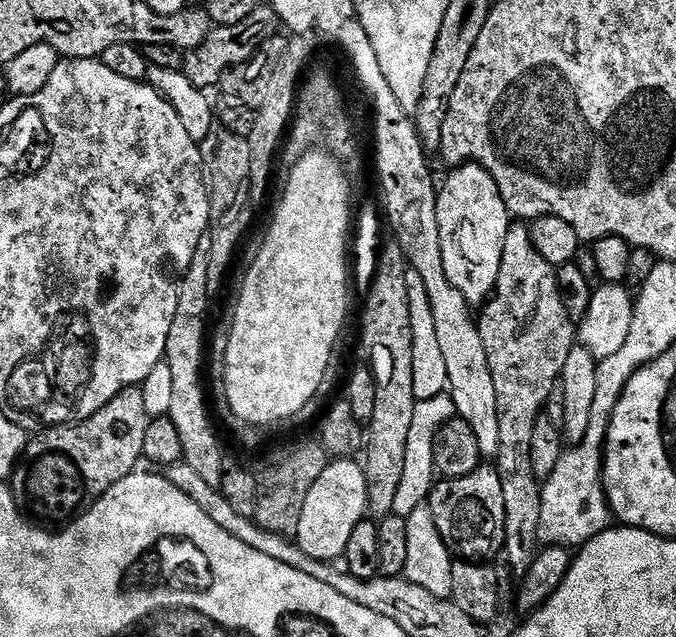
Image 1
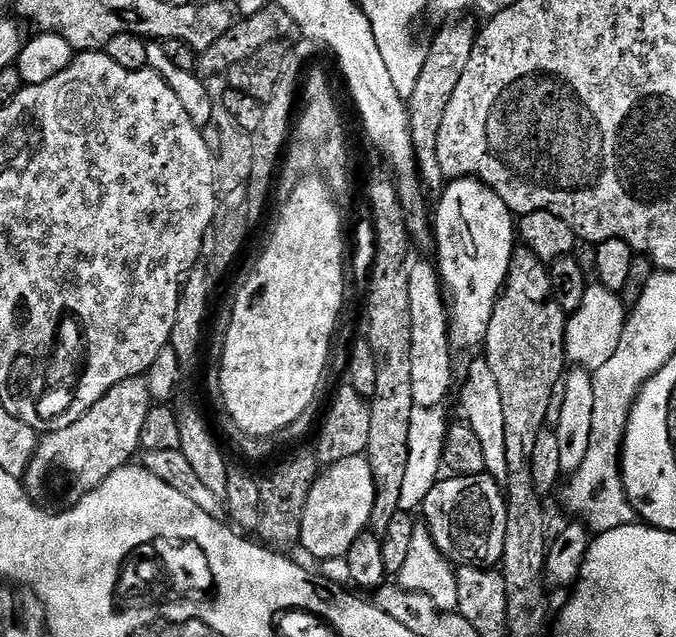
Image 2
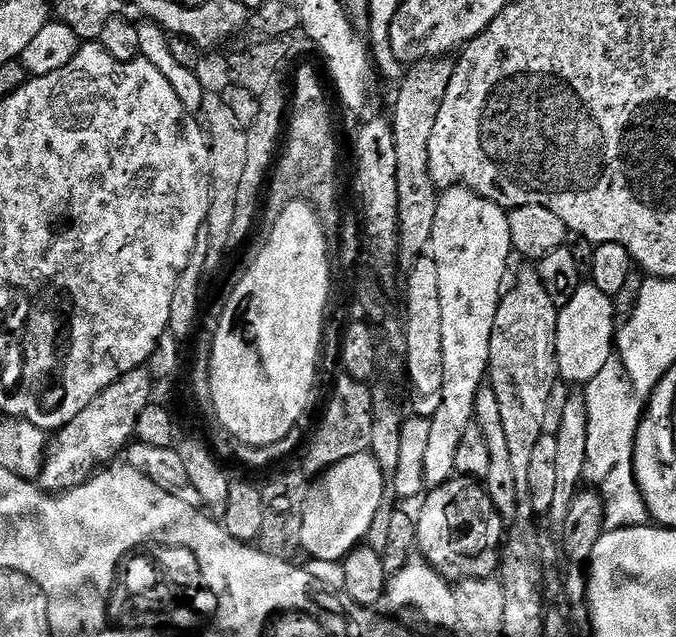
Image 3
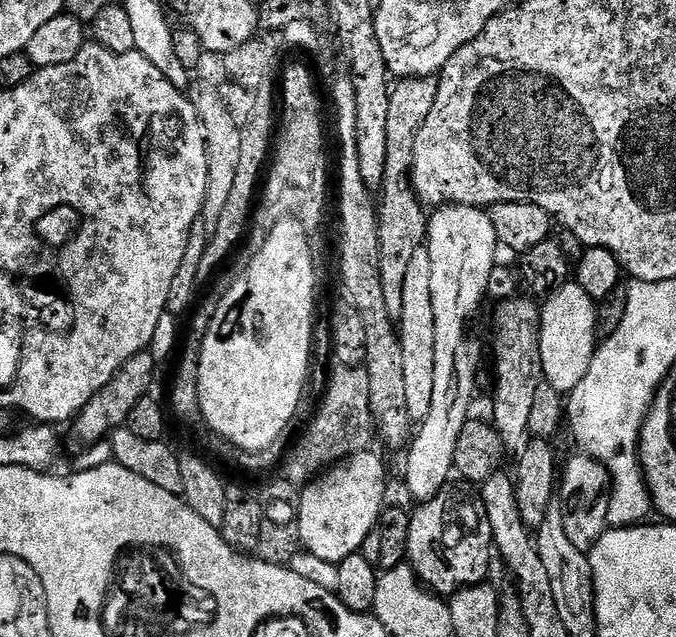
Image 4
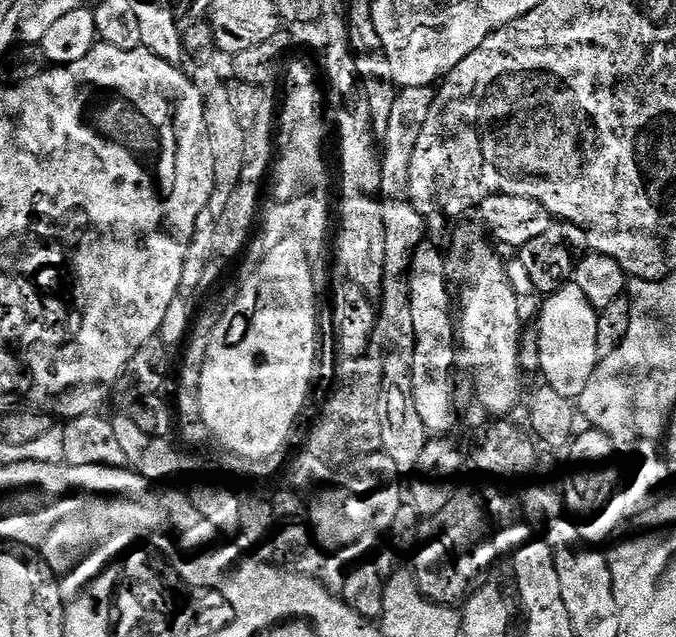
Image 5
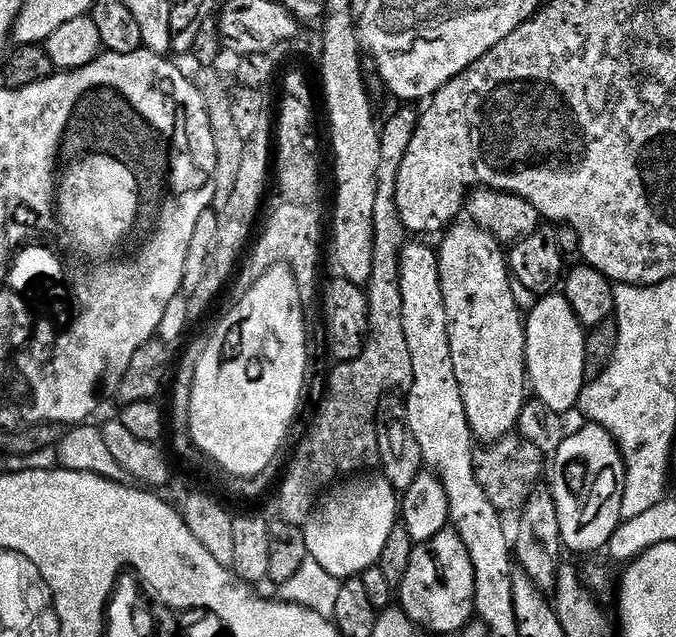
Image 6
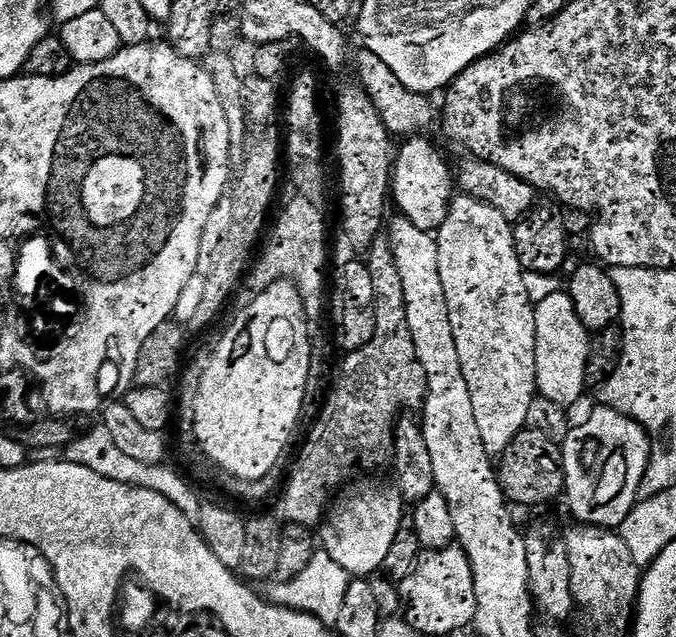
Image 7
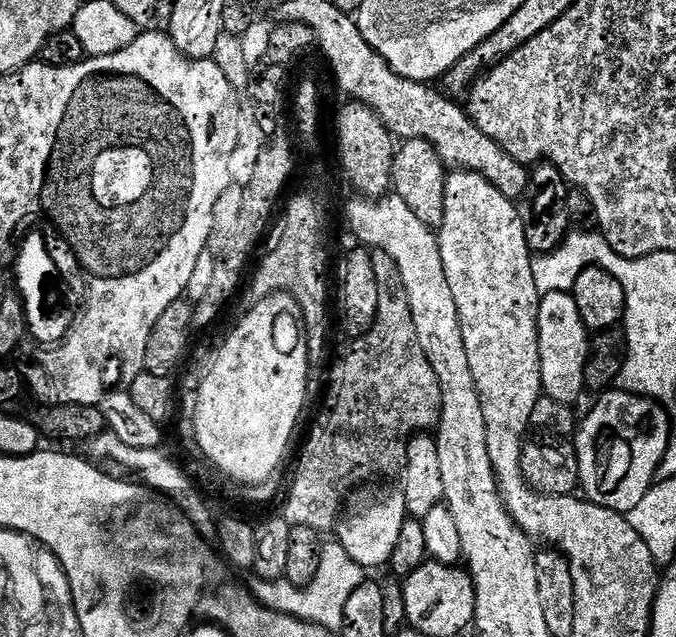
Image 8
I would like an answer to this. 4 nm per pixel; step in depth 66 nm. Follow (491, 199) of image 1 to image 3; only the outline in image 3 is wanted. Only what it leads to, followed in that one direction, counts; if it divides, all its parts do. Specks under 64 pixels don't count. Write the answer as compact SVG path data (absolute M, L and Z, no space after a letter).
M449 188L440 196L438 214L434 214L430 259L438 266L438 298L442 306L442 402L430 417L432 426L425 456L425 485L444 484L452 479L456 472L454 454L458 454L458 442L462 442L462 434L466 434L466 430L473 427L476 395L486 384L494 318L498 314L502 295L500 283L508 272L508 256L512 255L508 212L499 204L482 198L469 188Z

